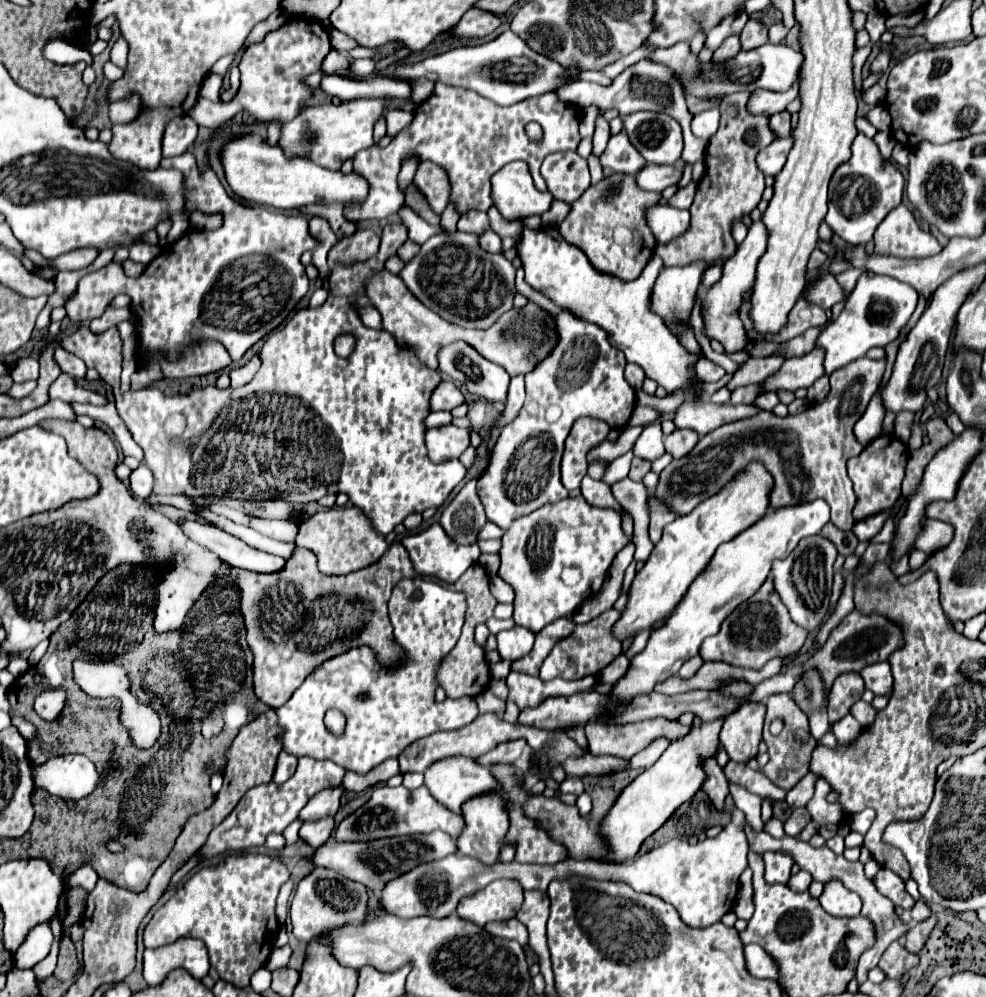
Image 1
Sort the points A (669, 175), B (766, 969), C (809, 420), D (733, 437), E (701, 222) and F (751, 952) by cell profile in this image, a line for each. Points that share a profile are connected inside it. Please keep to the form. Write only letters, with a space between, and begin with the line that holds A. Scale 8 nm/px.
A
B F
C D
E

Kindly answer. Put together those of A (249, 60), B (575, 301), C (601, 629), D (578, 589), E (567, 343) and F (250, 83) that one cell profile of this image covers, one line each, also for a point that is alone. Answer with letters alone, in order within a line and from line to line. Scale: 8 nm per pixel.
A F
B
C
D
E

